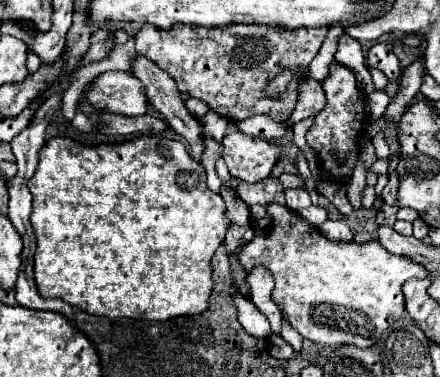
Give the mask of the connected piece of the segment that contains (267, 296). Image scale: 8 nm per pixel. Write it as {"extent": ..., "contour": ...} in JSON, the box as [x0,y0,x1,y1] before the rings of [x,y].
{"extent":[247,266,281,334],"contour":[[[255,266],[247,274],[247,282],[251,286],[251,302],[259,308],[259,312],[267,316],[267,320],[271,322],[273,334],[279,334],[281,332],[281,312],[271,298],[271,290],[275,286],[271,272],[265,266]]]}

